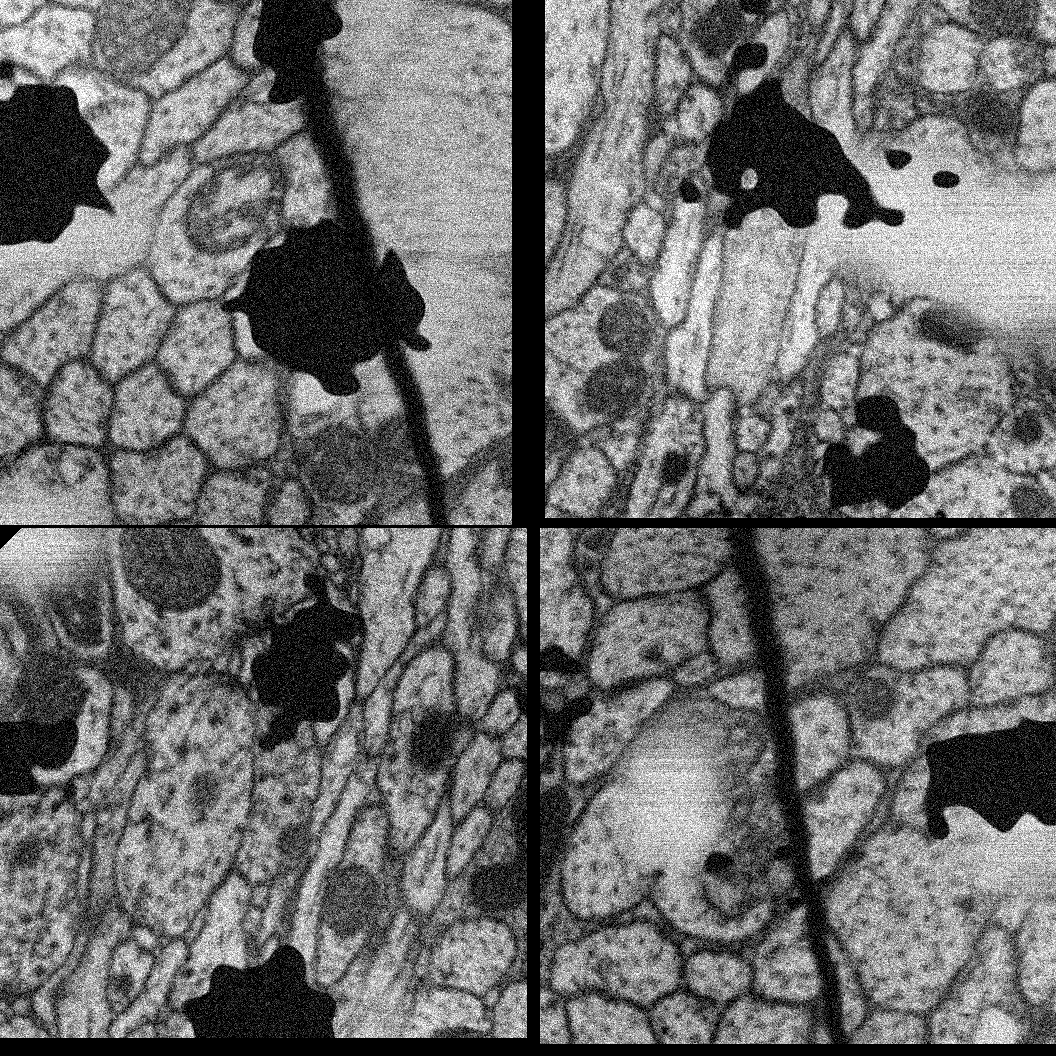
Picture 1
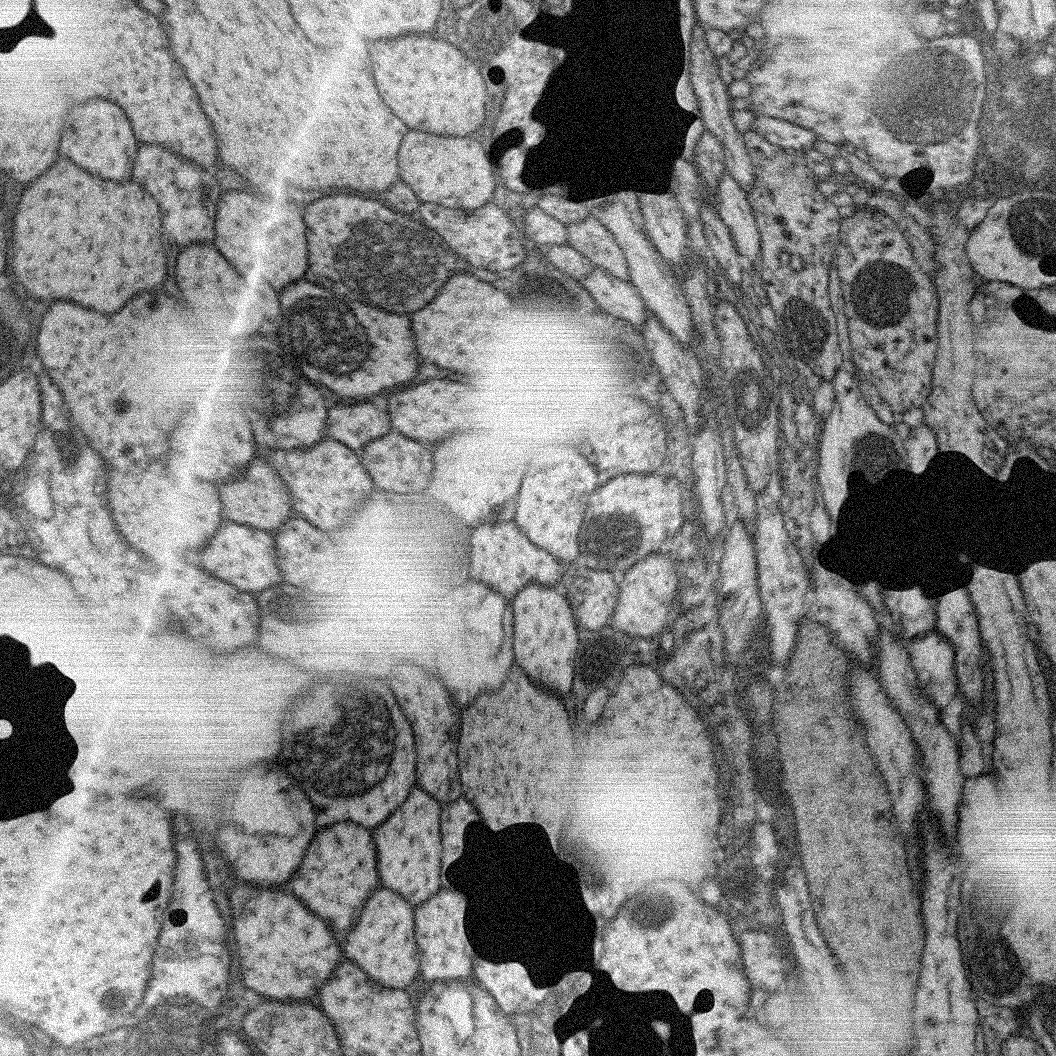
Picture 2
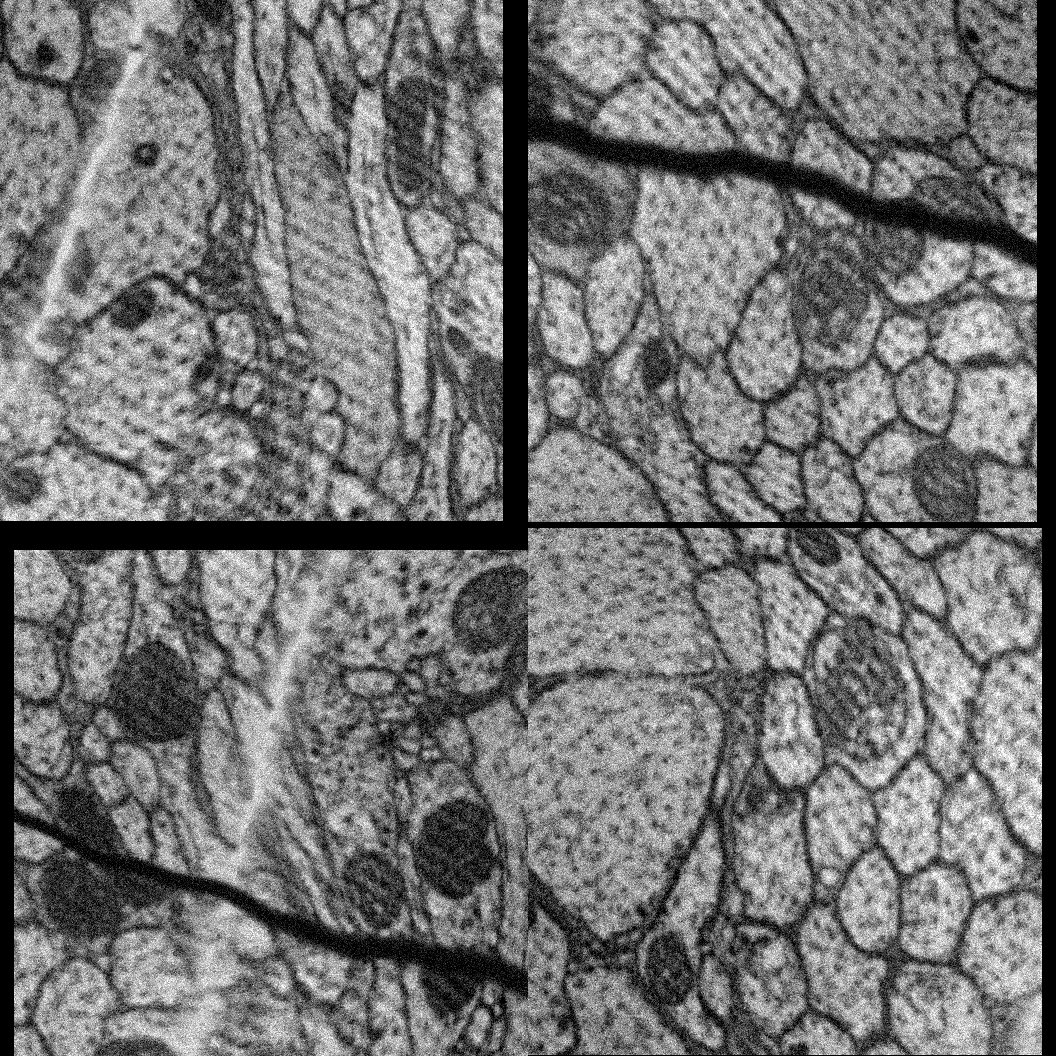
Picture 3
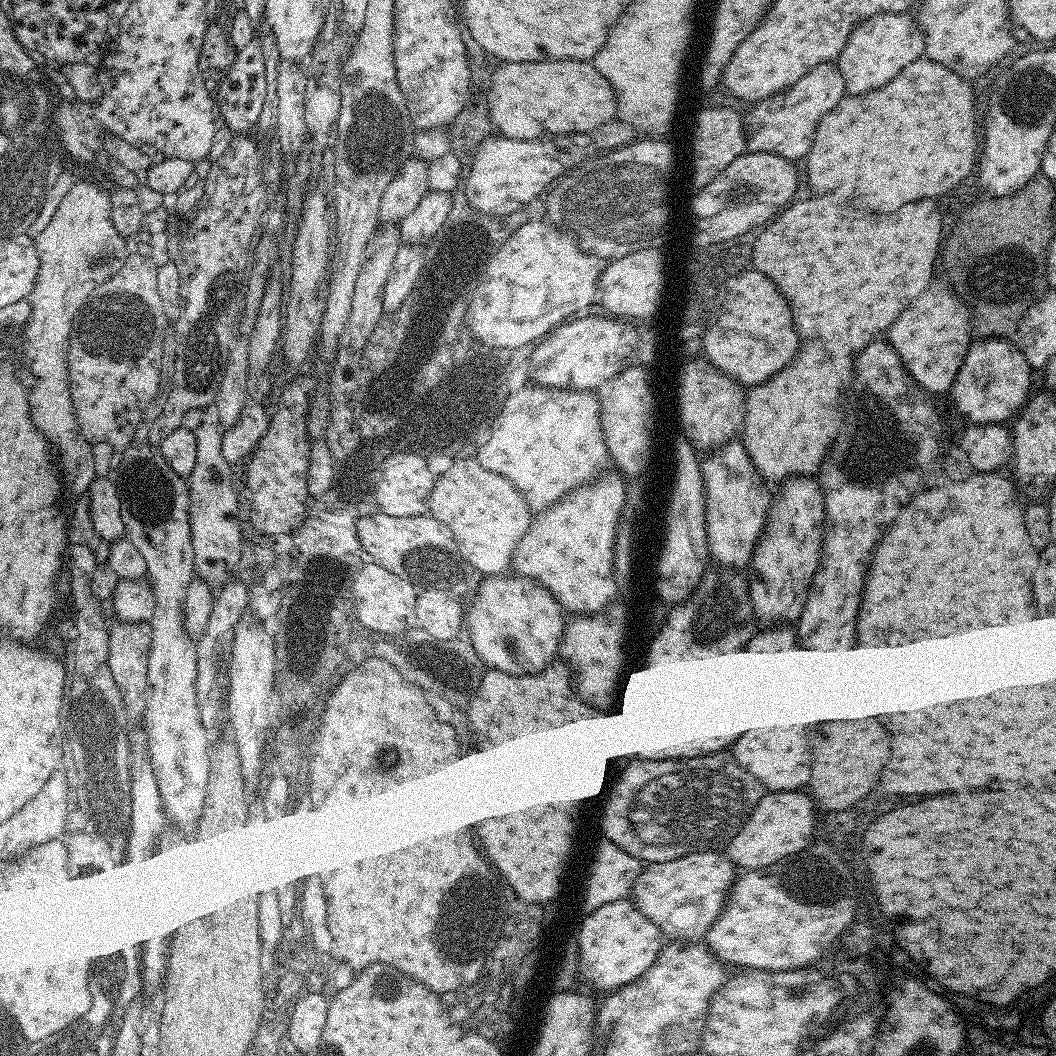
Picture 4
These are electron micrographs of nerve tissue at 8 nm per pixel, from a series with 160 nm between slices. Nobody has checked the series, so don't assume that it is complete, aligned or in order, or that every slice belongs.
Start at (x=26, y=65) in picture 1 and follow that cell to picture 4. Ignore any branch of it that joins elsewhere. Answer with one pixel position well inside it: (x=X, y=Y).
(x=570, y=557)

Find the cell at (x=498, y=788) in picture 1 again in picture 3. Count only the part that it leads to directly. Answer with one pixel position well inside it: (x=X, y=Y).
(x=107, y=783)

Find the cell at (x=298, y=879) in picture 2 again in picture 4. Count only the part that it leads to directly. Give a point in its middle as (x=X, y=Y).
(x=678, y=890)

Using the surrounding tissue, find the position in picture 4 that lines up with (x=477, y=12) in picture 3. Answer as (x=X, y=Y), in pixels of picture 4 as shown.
(x=35, y=620)

